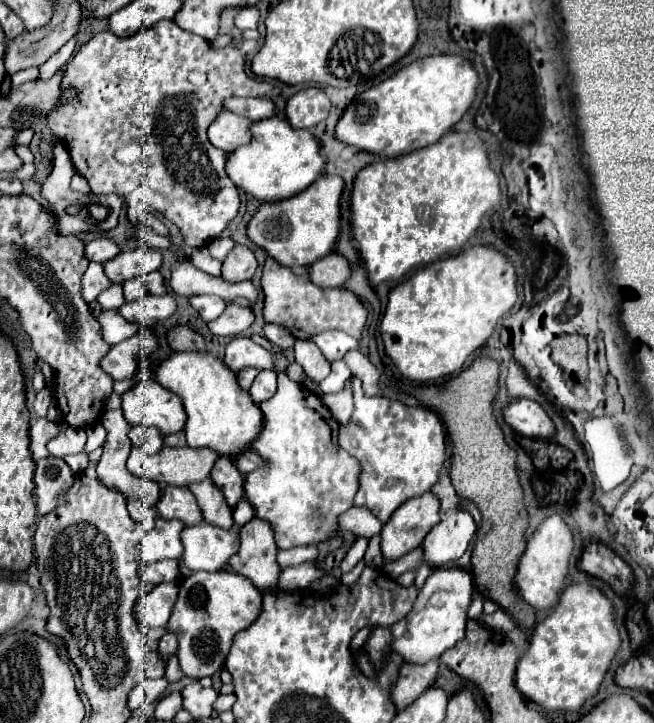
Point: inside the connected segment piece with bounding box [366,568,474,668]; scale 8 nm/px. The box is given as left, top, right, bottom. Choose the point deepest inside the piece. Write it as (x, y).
(438, 620)

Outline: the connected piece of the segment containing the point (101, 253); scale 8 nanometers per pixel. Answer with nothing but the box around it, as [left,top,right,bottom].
[86,238,120,264]

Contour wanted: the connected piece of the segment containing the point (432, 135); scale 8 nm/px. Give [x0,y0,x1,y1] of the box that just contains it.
[336,54,480,156]

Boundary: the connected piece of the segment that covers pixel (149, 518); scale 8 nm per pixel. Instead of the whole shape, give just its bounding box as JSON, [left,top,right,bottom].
[128,502,156,532]

